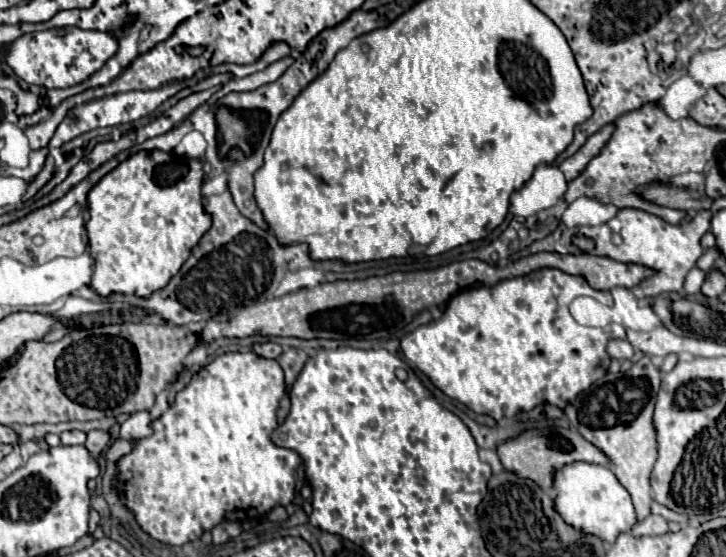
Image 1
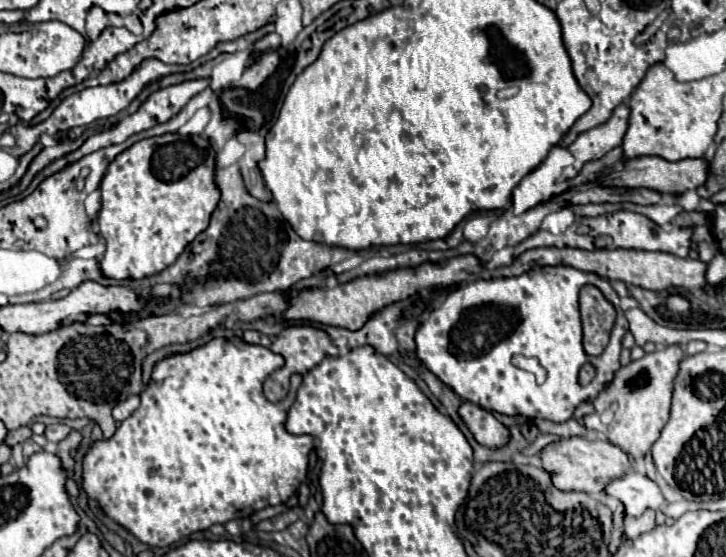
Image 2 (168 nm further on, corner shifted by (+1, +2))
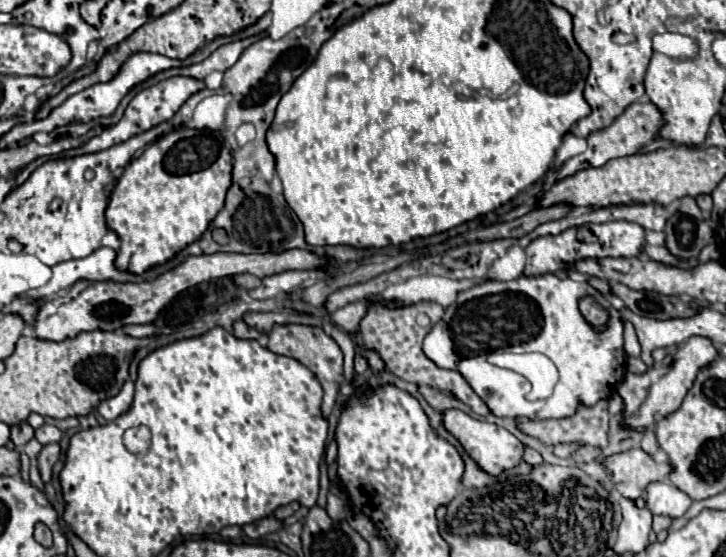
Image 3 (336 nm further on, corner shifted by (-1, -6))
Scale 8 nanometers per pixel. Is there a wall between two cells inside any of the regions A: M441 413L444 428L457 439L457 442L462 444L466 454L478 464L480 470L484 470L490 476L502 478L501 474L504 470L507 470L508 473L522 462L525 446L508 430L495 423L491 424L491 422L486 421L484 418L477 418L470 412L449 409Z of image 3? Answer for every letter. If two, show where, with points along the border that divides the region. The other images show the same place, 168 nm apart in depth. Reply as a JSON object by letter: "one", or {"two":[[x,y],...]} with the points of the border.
{"A":"one"}

